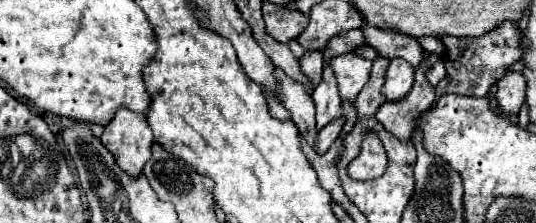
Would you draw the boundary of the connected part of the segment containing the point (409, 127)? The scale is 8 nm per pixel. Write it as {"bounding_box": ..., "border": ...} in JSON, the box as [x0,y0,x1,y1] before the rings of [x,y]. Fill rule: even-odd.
{"bounding_box":[375,63,435,141],"border":[[[421,63],[415,71],[415,83],[409,91],[409,97],[397,101],[397,103],[383,103],[377,111],[375,119],[399,141],[407,141],[411,131],[415,129],[415,121],[431,107],[435,99],[435,87],[431,87],[425,79],[427,67]]]}

